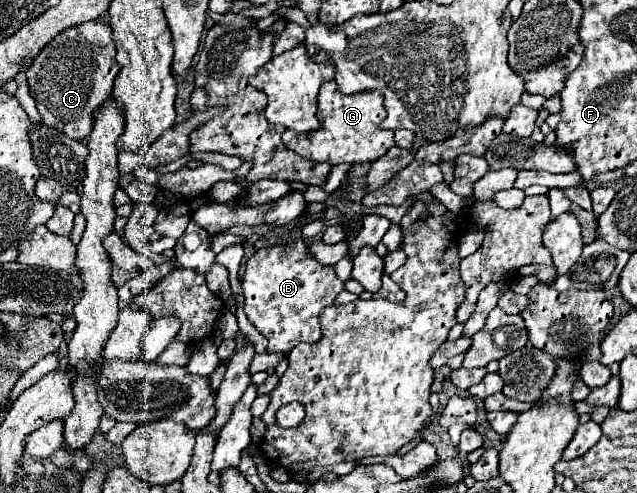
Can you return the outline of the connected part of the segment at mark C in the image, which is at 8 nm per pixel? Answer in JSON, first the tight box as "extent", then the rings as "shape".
{"extent":[27,20,119,140],"shape":[[[91,20],[59,32],[31,62],[27,80],[31,96],[45,124],[65,132],[73,140],[85,140],[91,130],[91,112],[107,100],[113,92],[113,80],[119,72],[115,60],[115,44],[111,40],[111,26]]]}

